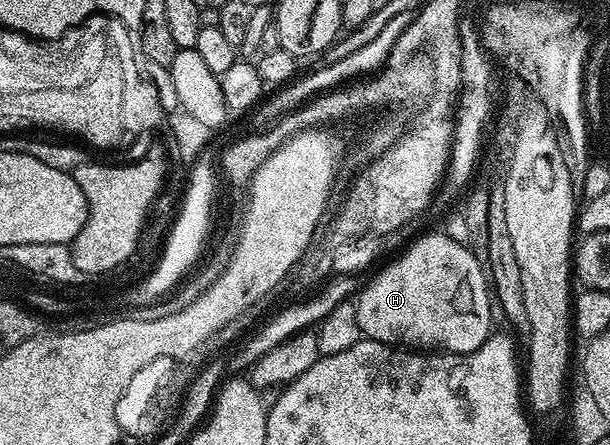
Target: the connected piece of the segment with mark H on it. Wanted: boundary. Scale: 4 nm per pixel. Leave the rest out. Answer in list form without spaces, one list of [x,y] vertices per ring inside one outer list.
[[[431,232],[428,236],[419,234],[394,259],[371,281],[367,280],[358,293],[357,322],[366,339],[392,346],[403,345],[411,350],[430,350],[435,354],[456,352],[460,356],[477,350],[492,335],[493,296],[489,291],[489,276],[462,239],[454,240],[443,232]]]

